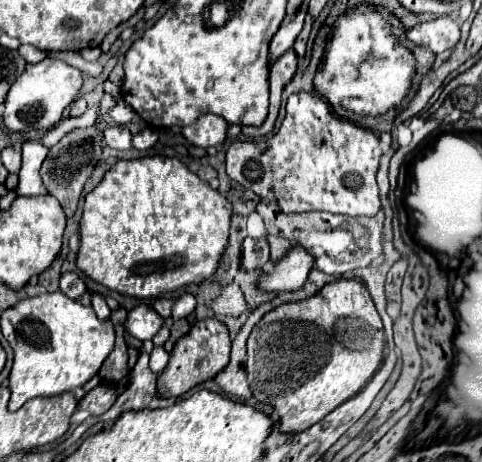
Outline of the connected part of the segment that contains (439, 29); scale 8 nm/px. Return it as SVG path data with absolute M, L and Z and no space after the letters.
M440 16L430 22L416 24L406 32L406 36L414 46L430 48L434 54L440 54L456 46L456 42L460 40L460 28L450 16Z

